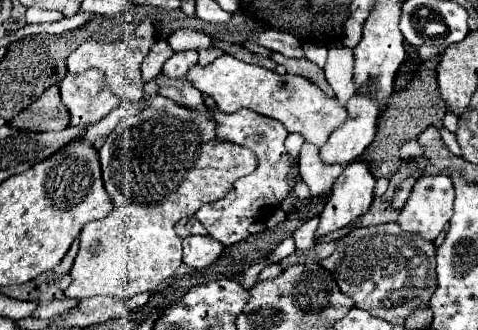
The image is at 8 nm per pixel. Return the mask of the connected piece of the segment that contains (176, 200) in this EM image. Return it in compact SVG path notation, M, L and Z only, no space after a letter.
M162 95L150 97L140 113L122 119L114 127L104 147L100 149L100 163L104 189L110 195L114 209L108 213L108 217L92 221L80 231L80 249L70 269L72 283L64 291L66 297L74 299L96 295L130 299L142 291L152 291L182 263L182 239L174 231L176 221L194 215L202 205L226 197L234 181L246 177L258 165L250 149L218 141L212 119L204 117L202 113L192 113L190 109L184 109Z

